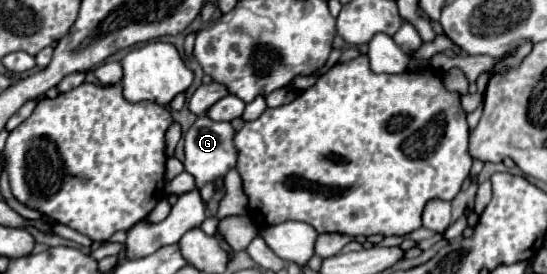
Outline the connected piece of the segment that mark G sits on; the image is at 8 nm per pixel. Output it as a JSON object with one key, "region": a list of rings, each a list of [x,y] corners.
{"region":[[[199,116],[197,122],[185,134],[185,170],[193,174],[197,188],[203,188],[207,182],[223,178],[231,168],[237,166],[237,150],[233,146],[235,130],[229,122],[213,122],[207,116]]]}

